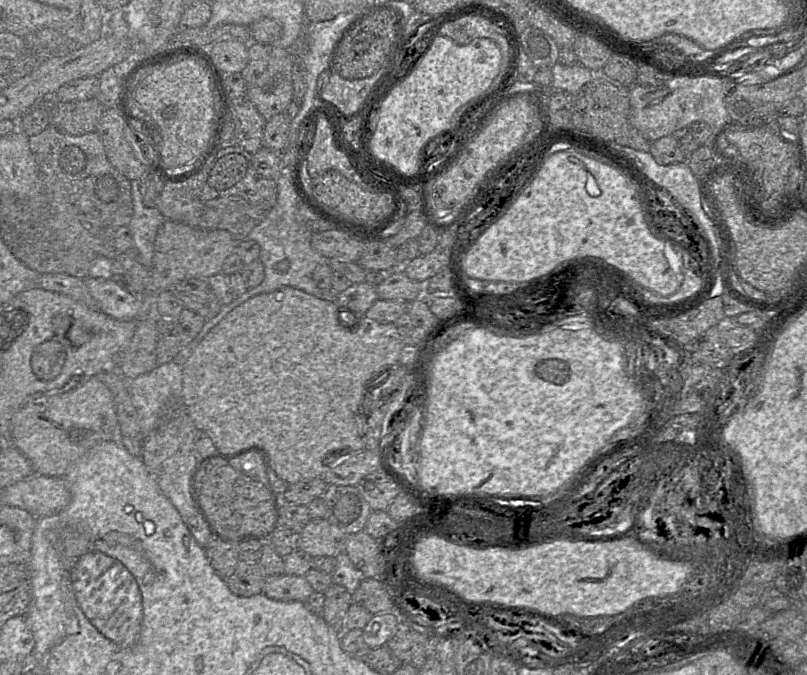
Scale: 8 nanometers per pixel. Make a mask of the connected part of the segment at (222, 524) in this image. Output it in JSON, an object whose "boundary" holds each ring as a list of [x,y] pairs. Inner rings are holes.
{"boundary":[[[217,454],[200,461],[193,478],[193,494],[213,535],[237,543],[267,532],[274,522],[274,509],[266,484],[236,470],[229,464],[227,458],[230,457]]]}

